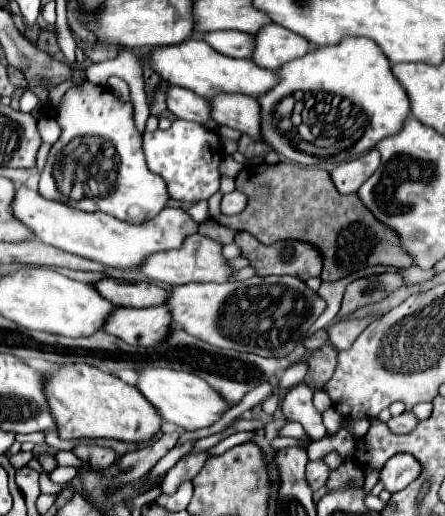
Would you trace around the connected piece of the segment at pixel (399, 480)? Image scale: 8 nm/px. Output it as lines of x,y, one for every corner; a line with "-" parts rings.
398,453
392,459
388,459
380,469
380,483
384,485
386,491
396,493
408,487
420,473
422,473
422,467
414,455

